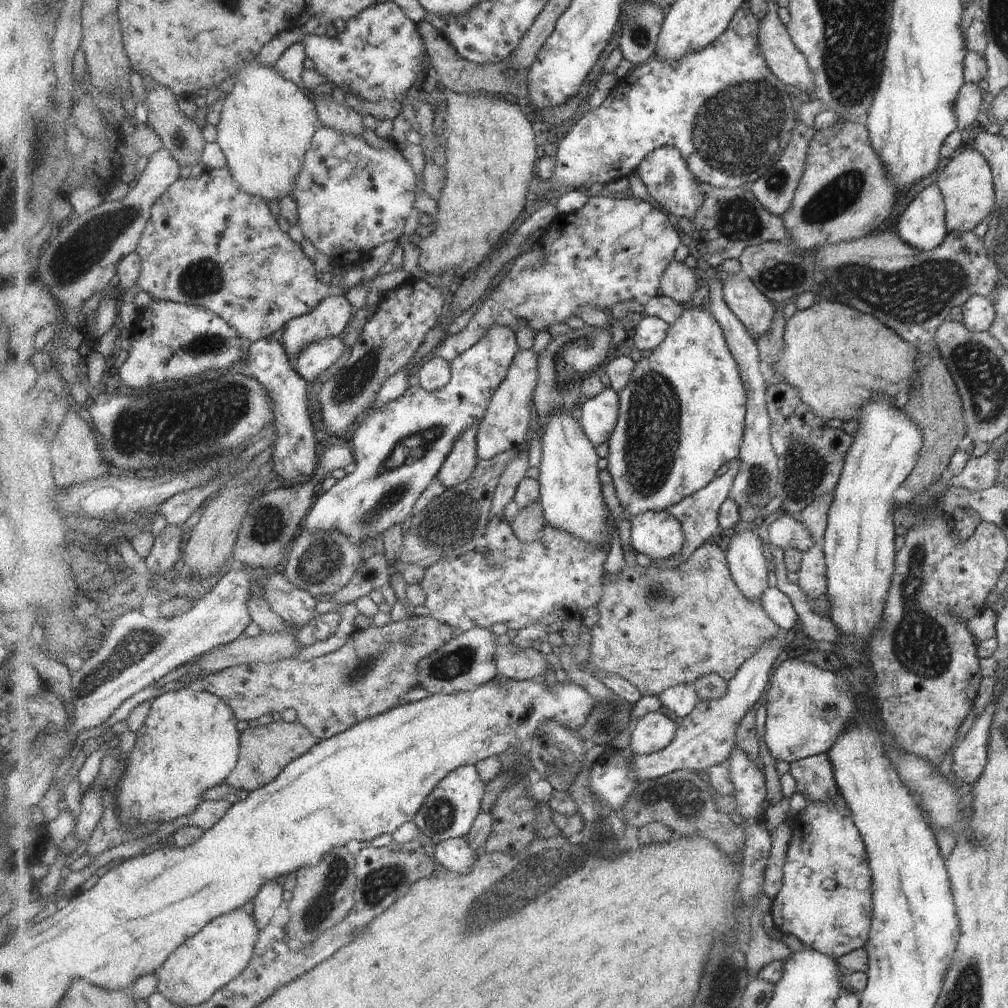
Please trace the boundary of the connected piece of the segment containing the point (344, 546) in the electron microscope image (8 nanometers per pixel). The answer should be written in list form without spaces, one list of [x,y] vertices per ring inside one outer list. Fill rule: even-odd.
[[[306,531],[297,537],[281,571],[297,588],[311,593],[317,599],[323,599],[343,590],[356,576],[366,556],[363,547],[355,545],[341,531]]]

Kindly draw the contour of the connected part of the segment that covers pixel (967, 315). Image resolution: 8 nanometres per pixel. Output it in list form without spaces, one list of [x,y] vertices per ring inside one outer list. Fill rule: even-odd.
[[[971,295],[961,305],[961,324],[972,333],[987,331],[995,316],[988,298]]]

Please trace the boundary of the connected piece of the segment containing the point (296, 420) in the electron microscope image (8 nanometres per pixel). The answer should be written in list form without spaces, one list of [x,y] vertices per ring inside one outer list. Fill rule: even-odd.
[[[267,337],[251,343],[245,356],[251,376],[257,379],[269,393],[274,408],[274,428],[276,440],[274,452],[274,470],[277,474],[277,486],[292,489],[310,481],[319,464],[321,447],[315,439],[315,428],[311,416],[307,413],[309,387],[305,379],[293,368],[283,344],[277,338]]]

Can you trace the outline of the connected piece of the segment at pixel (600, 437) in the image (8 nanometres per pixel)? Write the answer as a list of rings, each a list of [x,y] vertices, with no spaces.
[[[613,388],[605,389],[595,398],[583,400],[578,411],[579,421],[595,446],[608,444],[619,421],[620,394]]]

